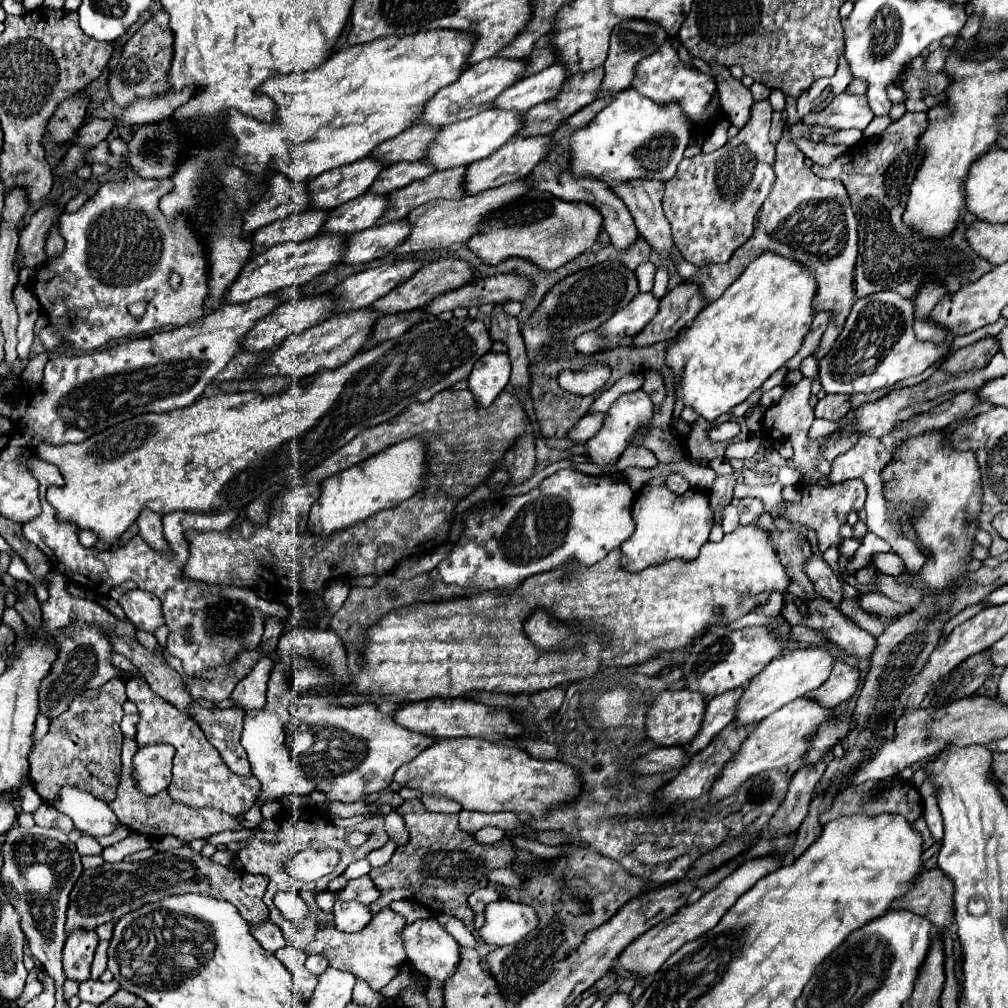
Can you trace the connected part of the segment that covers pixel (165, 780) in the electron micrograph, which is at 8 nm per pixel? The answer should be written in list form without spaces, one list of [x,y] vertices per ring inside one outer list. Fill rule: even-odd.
[[[149,745],[135,753],[133,759],[133,779],[137,791],[143,795],[157,795],[165,791],[171,783],[173,747],[169,745]]]

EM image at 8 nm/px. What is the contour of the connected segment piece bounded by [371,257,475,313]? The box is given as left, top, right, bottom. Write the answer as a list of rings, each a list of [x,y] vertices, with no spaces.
[[[455,257],[437,259],[437,261],[431,261],[425,267],[421,267],[409,281],[401,283],[393,291],[389,291],[385,297],[377,299],[371,307],[377,309],[377,311],[381,311],[381,313],[403,313],[403,311],[421,309],[421,307],[429,305],[429,301],[433,301],[437,295],[443,295],[447,291],[455,291],[457,287],[463,287],[463,285],[471,283],[473,279],[475,279],[475,271],[473,271],[473,267],[471,267],[469,261],[455,259]]]

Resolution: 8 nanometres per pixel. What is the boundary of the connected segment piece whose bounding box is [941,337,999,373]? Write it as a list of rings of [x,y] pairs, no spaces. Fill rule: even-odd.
[[[985,337],[985,339],[979,339],[973,345],[967,345],[967,347],[955,351],[941,365],[941,369],[947,369],[951,373],[957,373],[957,371],[969,371],[973,367],[983,367],[989,361],[989,357],[993,353],[997,353],[997,351],[999,351],[997,337]]]

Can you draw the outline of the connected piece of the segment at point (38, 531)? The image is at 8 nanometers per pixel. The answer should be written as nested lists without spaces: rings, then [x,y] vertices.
[[[31,455],[23,457],[27,471],[39,483],[39,503],[41,515],[23,525],[23,535],[31,543],[35,543],[61,571],[69,581],[95,591],[109,593],[113,587],[133,581],[139,589],[155,593],[163,603],[165,623],[169,627],[167,637],[167,653],[181,659],[181,665],[187,675],[203,675],[209,667],[221,667],[235,663],[237,655],[243,651],[253,651],[259,647],[265,619],[267,617],[289,617],[291,611],[283,603],[261,599],[253,589],[247,587],[231,587],[231,585],[209,585],[183,575],[183,567],[189,559],[189,541],[185,533],[189,529],[195,531],[227,531],[237,517],[237,511],[223,513],[193,513],[193,511],[177,511],[167,513],[163,517],[163,535],[171,545],[171,555],[161,557],[151,547],[147,547],[139,537],[133,537],[127,545],[117,547],[115,551],[95,553],[91,549],[81,547],[77,539],[77,531],[73,525],[59,523],[53,519],[53,507],[45,501],[47,485],[61,485],[63,477],[59,469],[51,463],[39,461]]]

